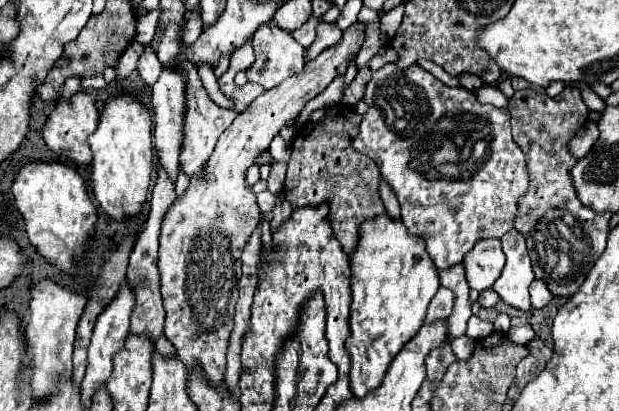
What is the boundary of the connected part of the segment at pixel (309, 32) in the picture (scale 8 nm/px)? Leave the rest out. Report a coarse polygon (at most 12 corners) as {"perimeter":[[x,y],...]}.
{"perimeter":[[312,16],[300,30],[292,32],[304,48],[316,36],[318,18]]}

